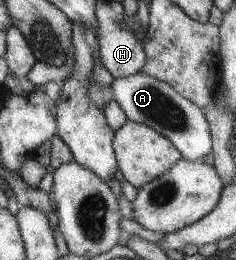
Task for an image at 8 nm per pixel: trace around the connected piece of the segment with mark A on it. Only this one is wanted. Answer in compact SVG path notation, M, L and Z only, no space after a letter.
M139 73L129 77L120 77L114 80L110 87L113 99L121 106L128 121L142 123L161 133L182 154L185 161L201 163L208 161L213 154L213 131L204 110L193 102L186 100L169 84L156 80L154 77Z

